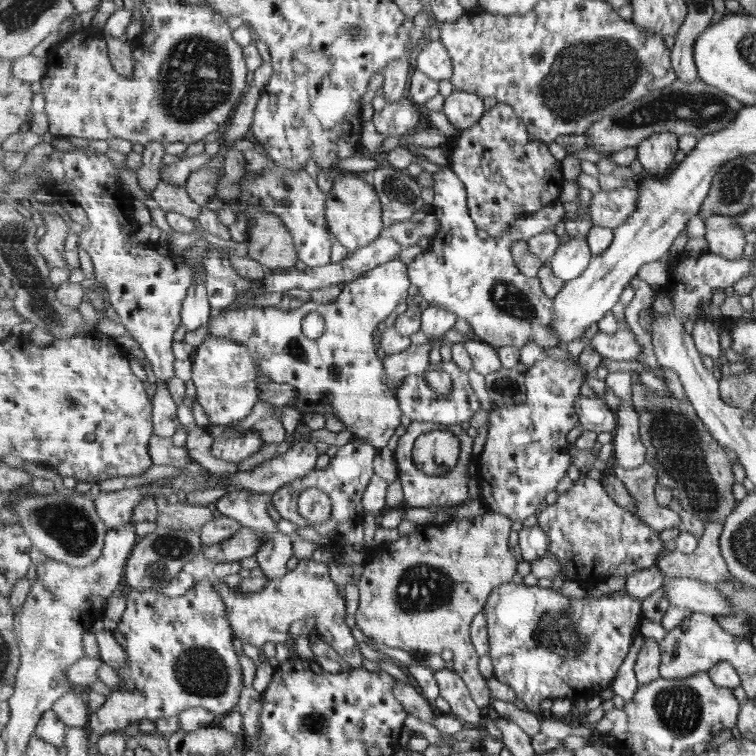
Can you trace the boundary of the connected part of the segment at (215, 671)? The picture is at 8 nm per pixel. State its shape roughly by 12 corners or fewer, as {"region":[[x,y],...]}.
{"region":[[130,588],[112,634],[129,666],[95,737],[203,707],[245,684],[227,604]]}

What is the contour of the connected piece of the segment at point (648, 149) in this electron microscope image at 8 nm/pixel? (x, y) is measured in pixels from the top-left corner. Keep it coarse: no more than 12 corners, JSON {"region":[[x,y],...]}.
{"region":[[655,133],[637,147],[647,175],[676,166],[679,135]]}

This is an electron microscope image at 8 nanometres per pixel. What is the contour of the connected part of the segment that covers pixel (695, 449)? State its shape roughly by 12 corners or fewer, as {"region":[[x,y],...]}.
{"region":[[633,386],[647,462],[687,510],[738,504],[726,448],[689,398]]}

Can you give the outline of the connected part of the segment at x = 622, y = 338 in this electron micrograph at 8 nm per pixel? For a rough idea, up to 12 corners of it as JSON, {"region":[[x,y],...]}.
{"region":[[620,326],[598,331],[587,344],[612,364],[637,360],[643,352],[637,334]]}

